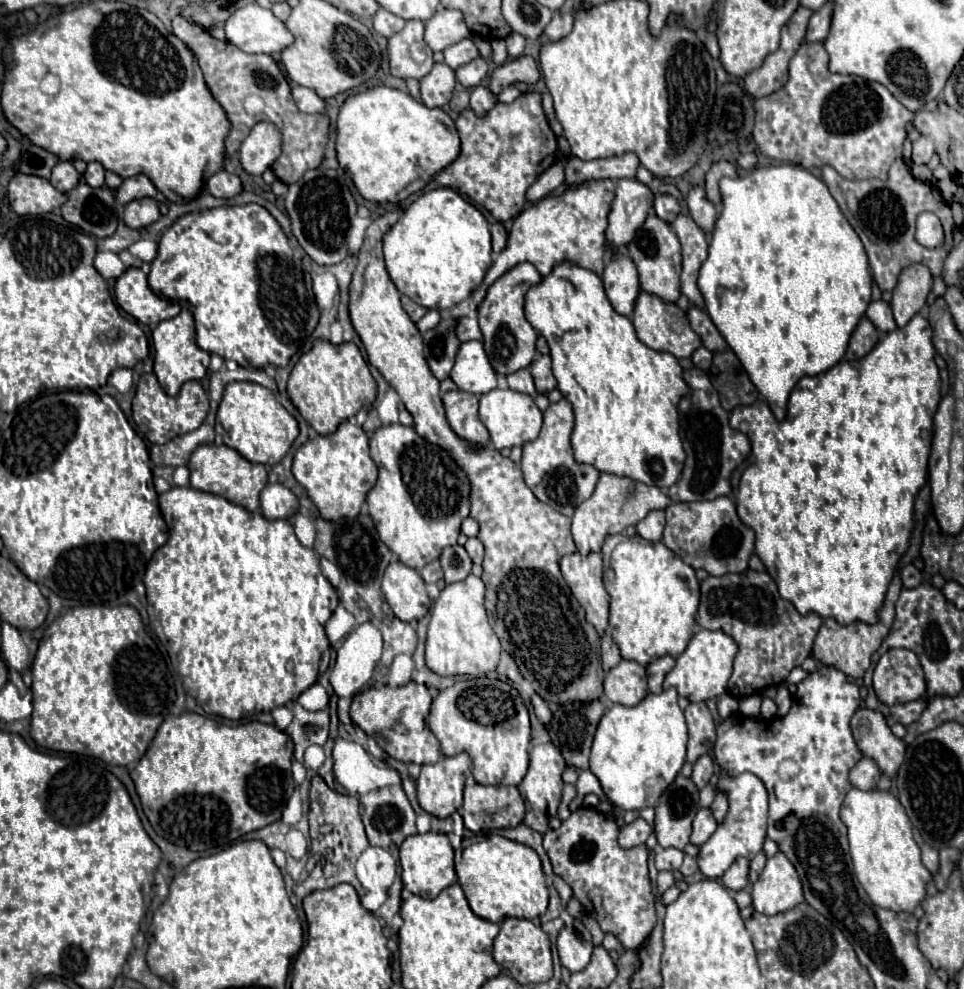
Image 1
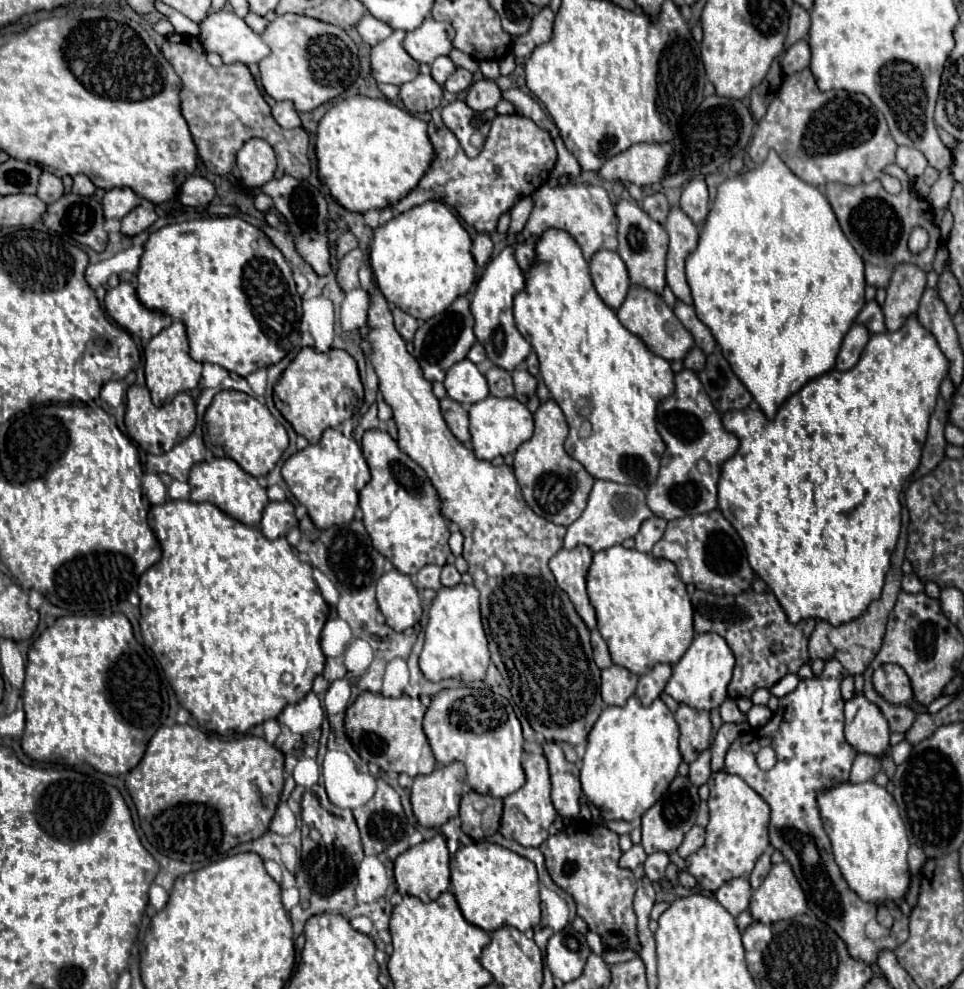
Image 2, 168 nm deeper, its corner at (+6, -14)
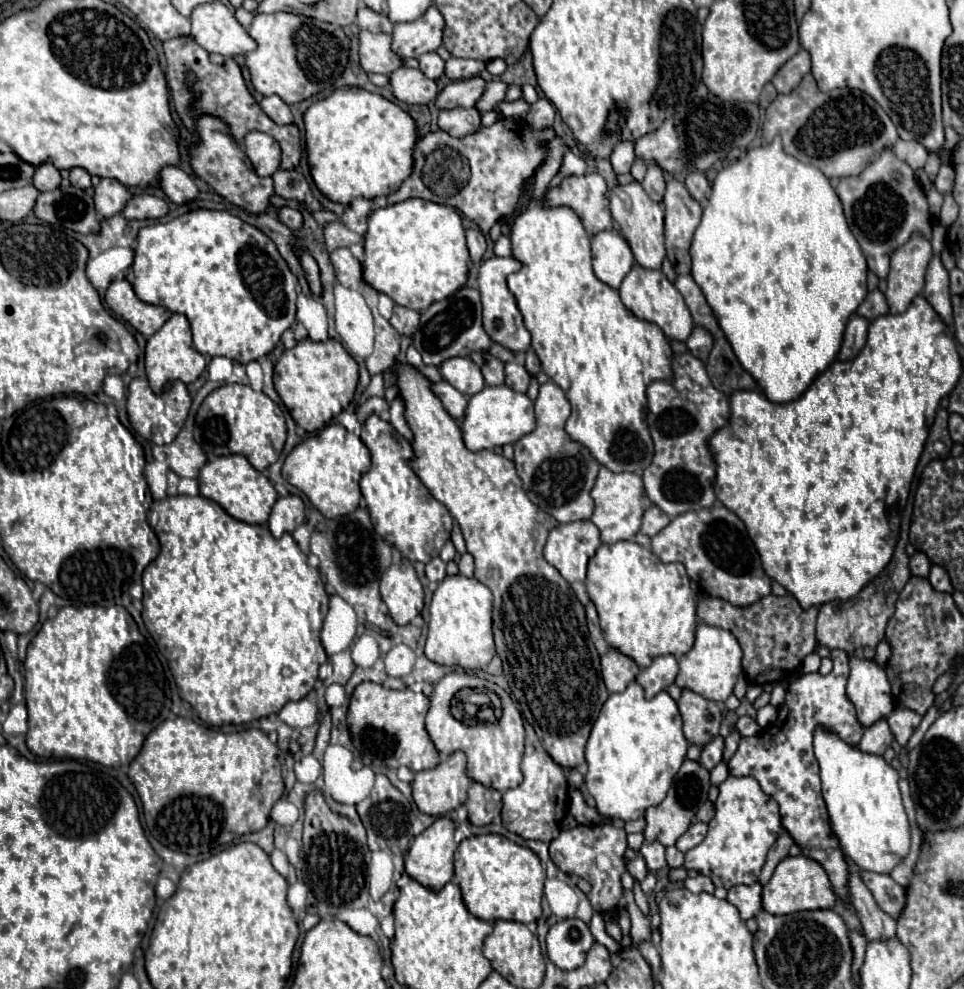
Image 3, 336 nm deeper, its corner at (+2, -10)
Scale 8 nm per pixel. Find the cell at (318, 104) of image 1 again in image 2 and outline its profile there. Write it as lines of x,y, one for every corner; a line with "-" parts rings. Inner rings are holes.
278,101
278,103
272,107
272,115
274,115
274,119
278,121
278,125
284,127
284,129
300,127
298,111
294,109
294,103
290,103
290,101

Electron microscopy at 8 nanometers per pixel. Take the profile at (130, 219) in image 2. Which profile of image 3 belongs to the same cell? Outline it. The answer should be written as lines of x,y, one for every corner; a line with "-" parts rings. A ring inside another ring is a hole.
132,195
130,203
122,209
122,215
126,219
158,219
168,213
168,203
154,195

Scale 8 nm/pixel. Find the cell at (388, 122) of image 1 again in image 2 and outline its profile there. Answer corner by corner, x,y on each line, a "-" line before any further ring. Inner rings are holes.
352,97
344,99
342,103
336,103
328,113
322,117
318,125
318,137
316,137
316,157
318,157
318,177
322,183
328,185
332,197
346,207
348,211
366,213
366,211
380,211
394,203
398,203
402,197
406,197
422,179
422,175
428,173
430,163
436,159
434,145
428,139
428,125
410,115
408,111
396,107
394,103
386,99
370,99
370,97

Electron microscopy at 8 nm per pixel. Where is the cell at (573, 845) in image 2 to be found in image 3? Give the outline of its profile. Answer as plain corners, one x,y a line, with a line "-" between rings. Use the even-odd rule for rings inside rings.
600,823
600,825
590,825
590,827
578,825
576,829
562,831
550,843
550,857
564,873
586,879
592,885
588,899
590,899
594,911
600,911
606,919
610,919
622,899
620,875
626,871
626,863
622,857
626,847
628,847
626,831
614,827
612,823

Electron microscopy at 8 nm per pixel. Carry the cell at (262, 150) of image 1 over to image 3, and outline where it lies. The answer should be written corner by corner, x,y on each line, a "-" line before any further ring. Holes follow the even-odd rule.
250,131
244,137
244,145
244,151
260,177
270,177
280,167
280,145
274,137
260,131

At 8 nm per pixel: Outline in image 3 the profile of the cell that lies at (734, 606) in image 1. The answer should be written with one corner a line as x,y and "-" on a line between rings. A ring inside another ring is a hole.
768,595
748,607
736,607
718,597
706,597
700,599
698,603
700,621
720,629
728,629
738,639
744,651
742,667
746,671
746,677
750,683
758,683
758,685
786,679
792,671
796,671
802,665
806,655
816,651
818,647
816,631
814,631
816,615
818,615
818,607
802,609
792,595
786,597
-
786,649
788,649
788,657
786,657

